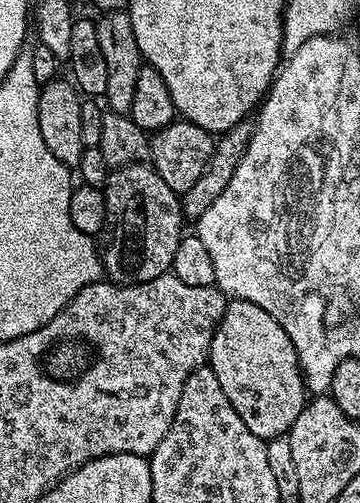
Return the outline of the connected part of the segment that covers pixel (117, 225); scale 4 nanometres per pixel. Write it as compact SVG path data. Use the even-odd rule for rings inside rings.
M148 162L128 163L125 167L110 170L109 180L103 188L107 217L103 240L105 247L100 248L101 266L104 274L118 285L127 283L146 283L155 277L166 274L172 268L175 249L179 249L179 241L183 234L182 200L171 189L167 189L167 181L159 177L159 173Z

